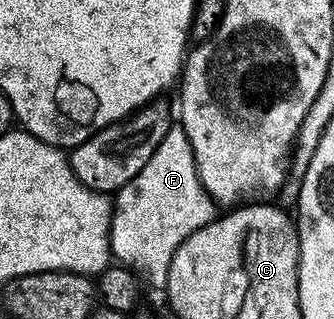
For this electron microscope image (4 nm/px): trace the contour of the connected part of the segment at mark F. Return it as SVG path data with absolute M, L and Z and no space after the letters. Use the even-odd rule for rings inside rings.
M171 123L170 129L164 135L164 140L160 142L152 154L152 158L145 163L144 168L140 170L134 178L127 182L121 189L116 192L116 195L112 200L112 211L110 213L110 251L115 261L121 262L125 267L133 270L135 273L141 274L150 284L158 284L158 286L165 285L166 279L168 278L168 270L172 266L172 258L174 257L174 251L179 248L180 245L188 239L192 234L196 234L196 230L200 230L206 224L210 224L219 215L219 205L215 204L214 199L206 193L204 186L200 182L198 177L198 167L194 161L194 155L192 154L192 146L188 142L188 138L184 134L181 123Z

